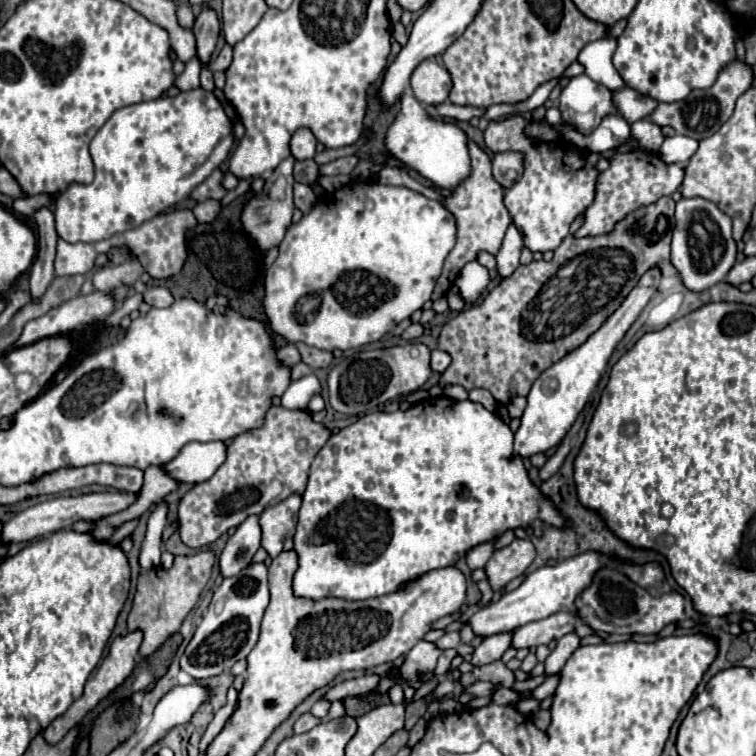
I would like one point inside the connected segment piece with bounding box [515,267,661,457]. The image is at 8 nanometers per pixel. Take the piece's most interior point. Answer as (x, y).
(558, 396)

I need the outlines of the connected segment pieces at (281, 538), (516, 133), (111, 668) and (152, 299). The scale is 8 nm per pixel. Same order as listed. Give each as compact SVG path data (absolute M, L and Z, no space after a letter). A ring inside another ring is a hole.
M291 495L285 501L273 507L267 507L259 515L259 525L263 533L261 547L269 553L269 557L277 557L283 551L285 539L289 539L291 533L295 533L295 527L297 527L295 513L299 511L299 505L301 505L301 497Z
M523 115L495 119L485 131L485 145L493 153L523 153L523 173L509 189L505 189L503 203L511 215L513 225L523 235L523 245L533 253L545 253L559 247L559 243L571 233L571 223L595 201L599 179L597 161L601 155L581 153L577 147L569 147L561 137L555 141L531 139L525 133L525 127L527 121Z
M133 631L133 633L127 633L127 635L123 635L123 637L115 637L115 639L113 639L107 657L105 657L103 663L95 669L95 673L89 677L89 681L87 681L87 685L85 685L85 693L67 709L67 713L63 713L61 717L57 717L57 719L43 731L43 737L45 737L45 741L47 741L49 745L59 743L59 741L65 737L65 733L69 733L103 697L107 697L115 687L119 687L119 685L129 677L129 673L131 673L133 667L135 667L135 657L137 657L139 645L141 645L141 633L139 633L139 631Z
M149 287L145 291L145 301L153 307L169 307L175 303L175 297L169 293L167 287Z

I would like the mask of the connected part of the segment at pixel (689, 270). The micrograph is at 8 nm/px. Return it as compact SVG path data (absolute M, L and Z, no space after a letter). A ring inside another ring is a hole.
M703 197L681 199L675 209L671 263L689 291L703 291L723 281L737 259L737 245L731 235L731 219Z

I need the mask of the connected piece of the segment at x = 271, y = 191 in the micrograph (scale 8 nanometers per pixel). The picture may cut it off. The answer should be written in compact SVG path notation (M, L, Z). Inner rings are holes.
M287 157L285 161L281 161L279 167L271 173L271 177L265 179L263 189L255 193L243 207L243 213L241 213L243 231L257 243L261 251L269 251L277 247L293 223L293 209L295 209L293 205L293 183L295 183L293 163L295 163L293 157Z

